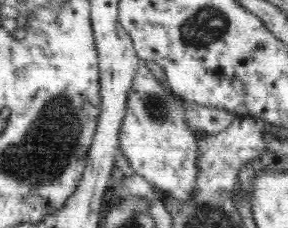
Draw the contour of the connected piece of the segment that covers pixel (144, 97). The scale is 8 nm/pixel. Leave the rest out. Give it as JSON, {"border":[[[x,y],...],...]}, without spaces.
{"border":[[[141,62],[131,81],[127,111],[119,131],[119,147],[134,173],[154,184],[162,194],[188,203],[197,190],[199,141],[187,126],[183,99]]]}

